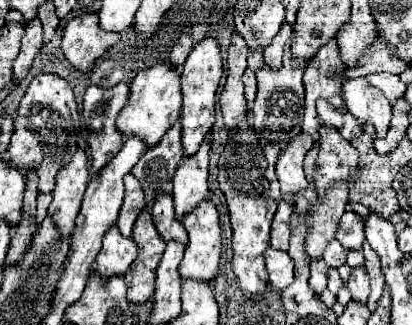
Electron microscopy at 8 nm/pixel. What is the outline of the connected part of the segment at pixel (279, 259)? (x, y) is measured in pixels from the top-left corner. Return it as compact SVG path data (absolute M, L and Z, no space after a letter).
M269 247L265 251L265 263L269 271L269 285L283 291L293 281L293 265L291 257L287 257L287 251L277 251Z

